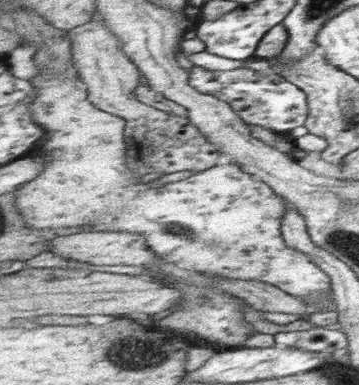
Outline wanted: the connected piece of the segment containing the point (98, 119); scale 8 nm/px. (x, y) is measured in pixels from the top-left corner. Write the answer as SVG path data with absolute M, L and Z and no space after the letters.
M38 65L38 69L40 69L40 77L36 77L36 81L32 81L32 83L36 85L36 93L40 93L40 97L36 99L36 105L32 105L32 113L36 113L36 121L40 121L40 123L44 125L46 133L48 133L48 137L44 137L44 143L42 143L40 151L48 157L50 163L46 165L44 173L40 173L40 177L36 177L34 181L26 183L26 185L18 191L16 207L20 209L20 213L24 213L23 217L27 221L27 226L29 228L52 229L52 227L94 225L94 227L104 227L104 229L95 230L137 233L138 236L147 238L147 245L150 246L150 249L152 249L158 257L164 257L163 263L161 263L158 268L155 268L160 273L159 280L161 282L166 282L169 286L178 287L178 289L184 289L184 291L186 291L186 303L180 305L180 307L182 307L180 313L176 313L176 309L172 308L170 311L174 311L174 313L166 313L163 319L152 323L152 326L157 328L158 332L168 333L168 329L170 329L172 333L186 333L184 329L190 329L190 331L188 331L188 337L196 337L196 339L206 341L206 343L220 343L220 345L230 345L230 347L244 347L243 345L246 345L248 335L252 335L252 328L248 329L246 325L238 325L238 323L244 323L244 313L242 313L240 309L238 309L238 313L236 313L236 307L242 306L240 303L236 303L237 297L229 296L230 294L228 291L216 287L216 283L220 283L220 281L224 281L224 279L260 280L274 285L302 301L306 301L306 304L308 302L314 302L314 305L318 307L318 313L328 311L338 312L338 303L334 300L334 294L332 294L331 277L315 262L314 258L301 252L299 249L292 249L292 246L288 245L288 242L284 239L283 227L284 216L287 212L287 202L264 180L256 178L250 173L246 173L238 164L225 164L194 173L193 176L176 183L167 183L160 187L154 187L151 185L151 178L137 177L135 170L132 170L127 164L128 144L125 133L127 120L122 117L117 117L115 114L103 111L95 105L95 102L90 100L89 90L83 85L75 65L70 66L66 70L66 73L52 73L52 71L50 71L48 67L44 67L44 65Z

